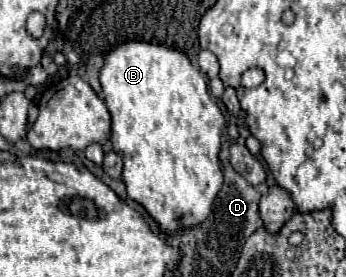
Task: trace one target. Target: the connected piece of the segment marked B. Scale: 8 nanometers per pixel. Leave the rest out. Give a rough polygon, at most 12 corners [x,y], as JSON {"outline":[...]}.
{"outline":[[126,41],[100,83],[128,197],[210,215],[224,115],[182,51]]}

